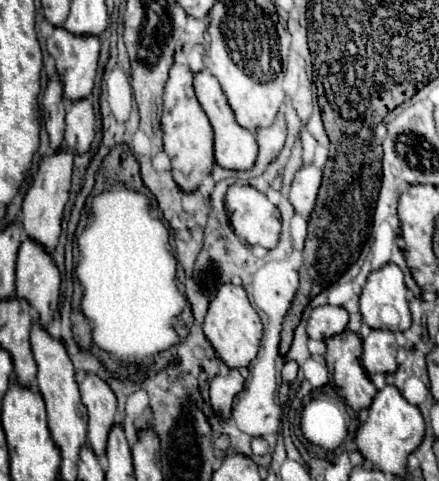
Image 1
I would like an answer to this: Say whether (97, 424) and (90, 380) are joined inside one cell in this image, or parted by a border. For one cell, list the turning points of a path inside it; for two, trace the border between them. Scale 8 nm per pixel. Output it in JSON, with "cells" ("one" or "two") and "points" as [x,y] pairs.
{"cells":"one","points":[[99,409]]}

